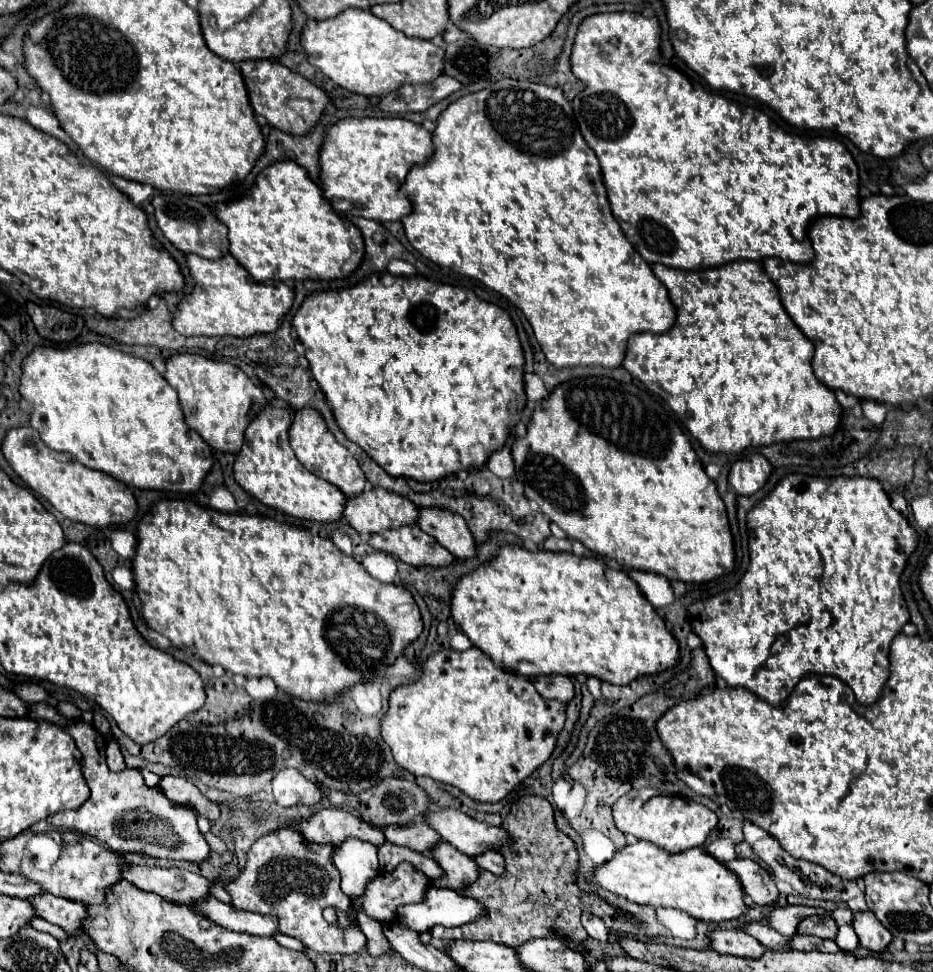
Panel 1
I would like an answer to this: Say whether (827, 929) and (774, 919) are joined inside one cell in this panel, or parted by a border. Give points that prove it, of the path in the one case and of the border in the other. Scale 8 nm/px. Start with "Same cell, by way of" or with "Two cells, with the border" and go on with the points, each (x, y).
Two cells, with the border (796, 932), (797, 926), (801, 923), (801, 920), (804, 920), (806, 917), (814, 915), (821, 917), (822, 915), (827, 914)

